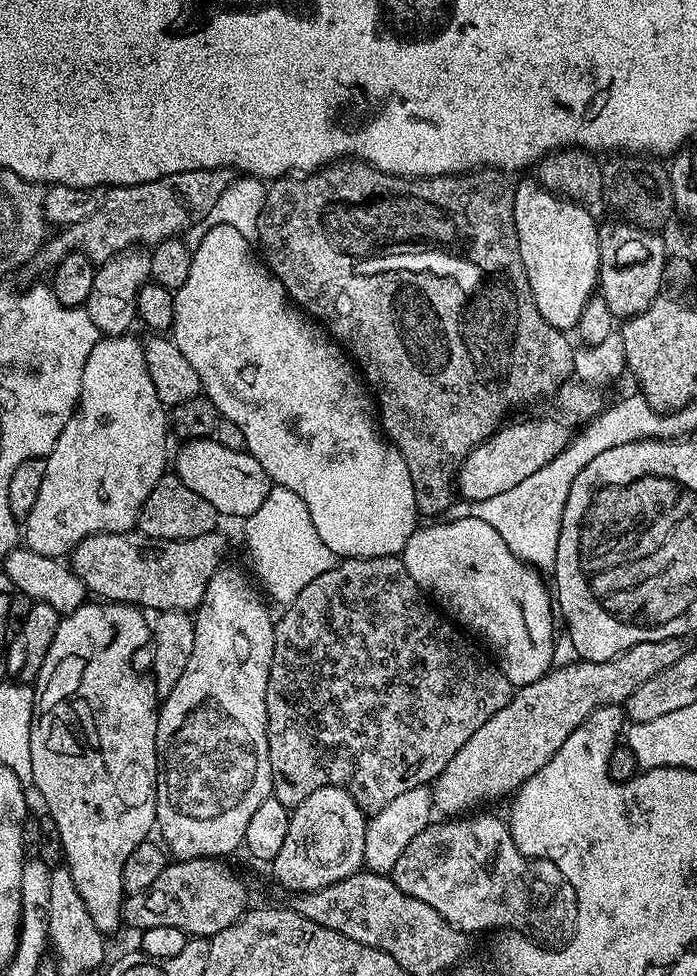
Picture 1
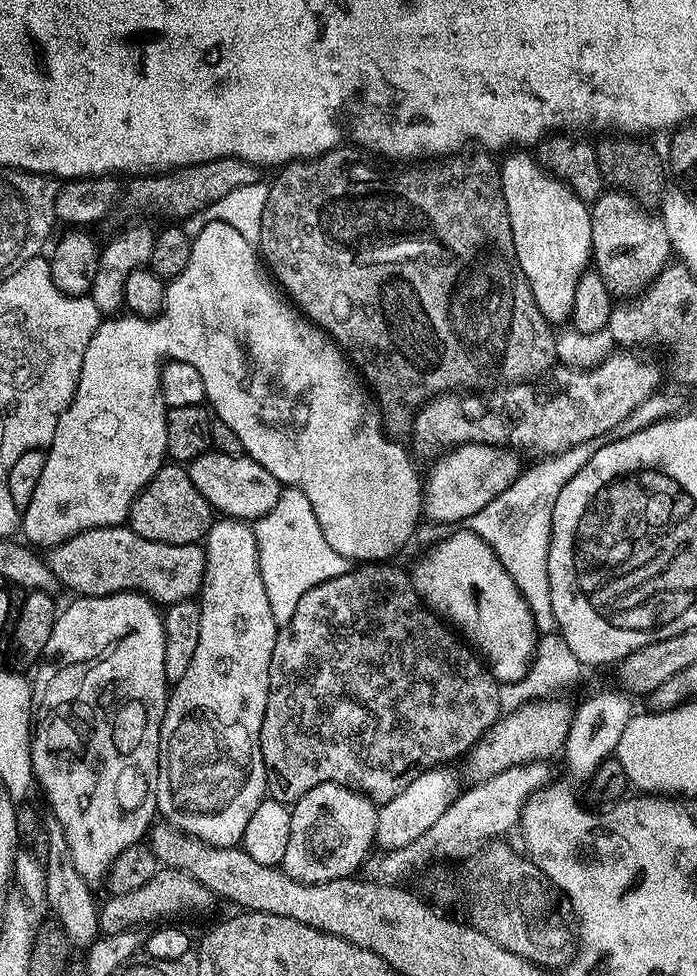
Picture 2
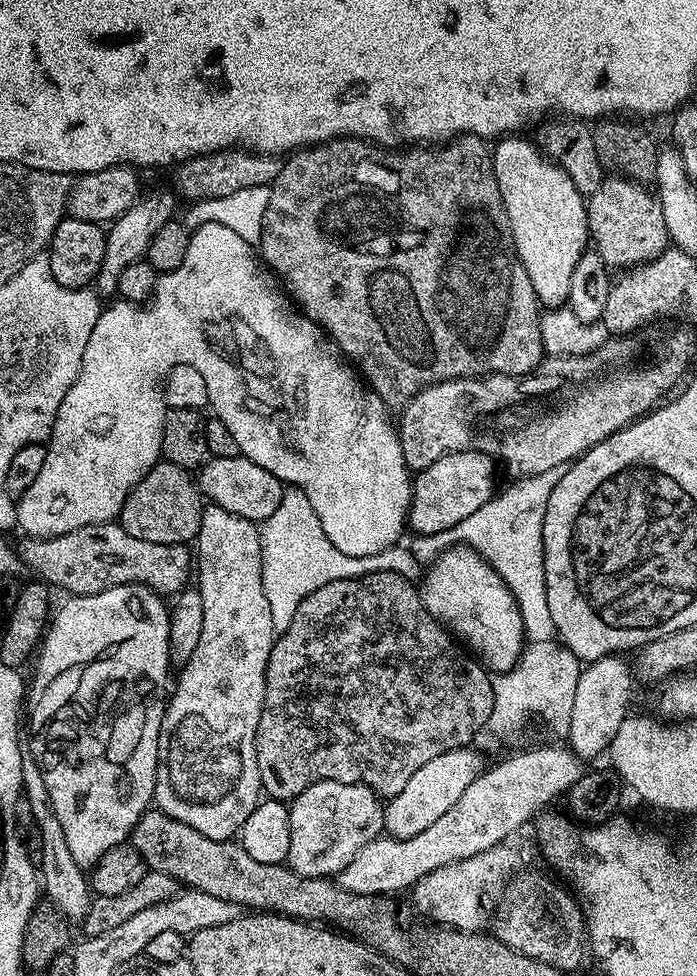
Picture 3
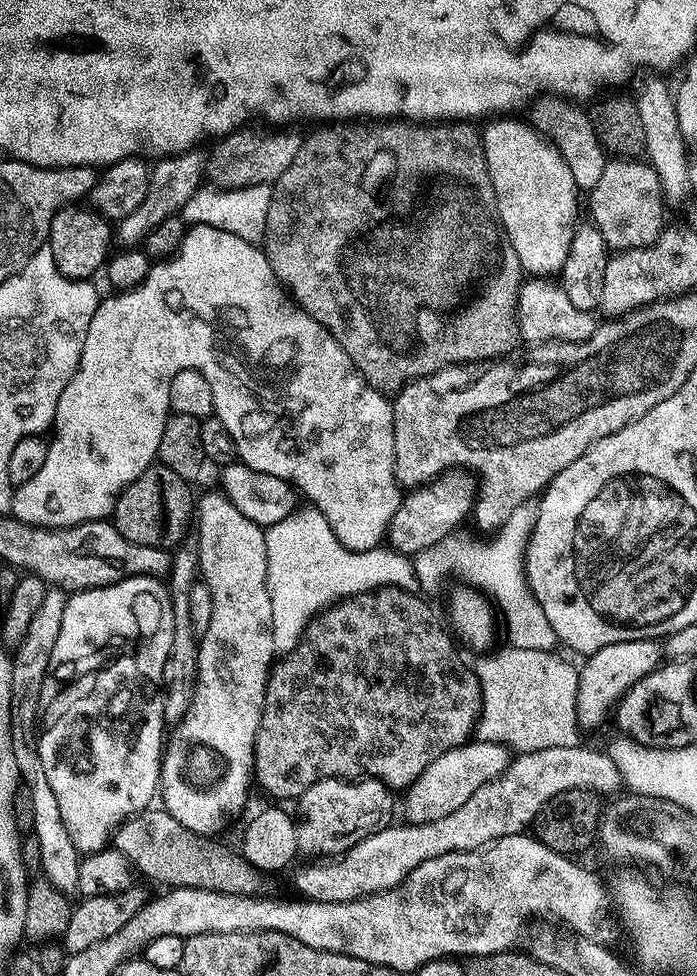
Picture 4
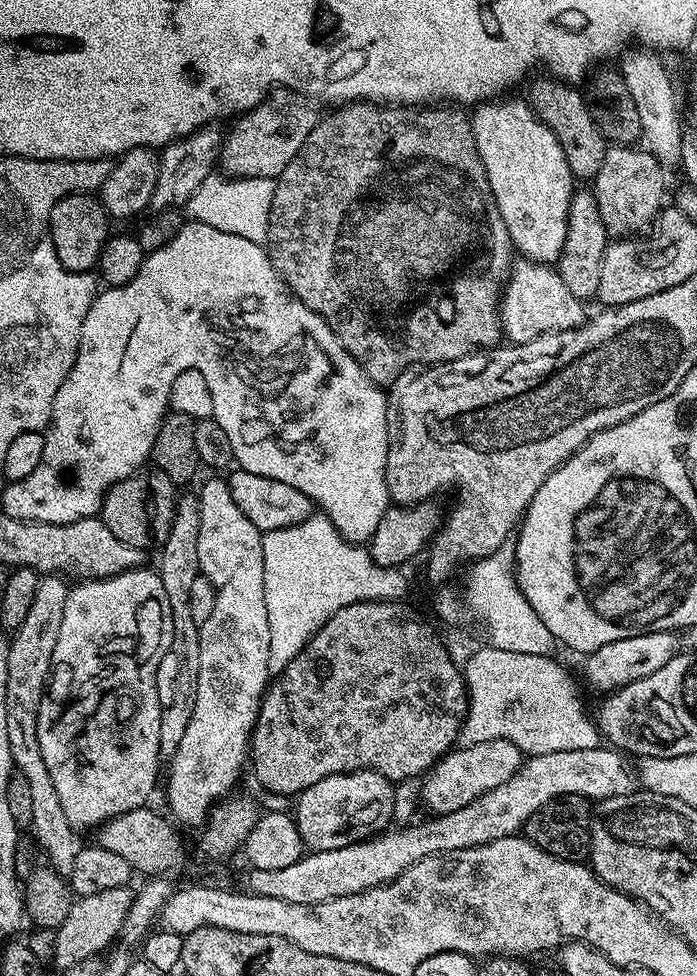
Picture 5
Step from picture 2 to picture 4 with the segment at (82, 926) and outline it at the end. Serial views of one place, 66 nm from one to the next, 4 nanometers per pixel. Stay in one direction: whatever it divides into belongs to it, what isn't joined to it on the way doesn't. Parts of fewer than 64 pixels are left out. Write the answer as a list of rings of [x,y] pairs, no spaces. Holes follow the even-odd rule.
[[[49,587],[46,598],[42,598],[42,606],[34,613],[30,622],[30,630],[26,630],[26,638],[14,650],[11,657],[12,673],[10,674],[10,742],[14,750],[14,758],[18,761],[18,770],[23,787],[28,788],[34,801],[34,826],[31,835],[36,836],[36,852],[40,855],[40,868],[43,879],[49,880],[59,892],[72,894],[78,888],[78,866],[82,853],[70,842],[70,833],[66,831],[66,822],[62,822],[62,813],[58,811],[58,802],[54,798],[54,790],[50,790],[50,782],[46,778],[46,770],[42,770],[42,758],[38,743],[38,717],[42,712],[40,691],[44,688],[44,675],[50,672],[48,663],[50,654],[54,654],[54,642],[58,642],[58,630],[62,626],[62,610],[66,610],[69,593]]]

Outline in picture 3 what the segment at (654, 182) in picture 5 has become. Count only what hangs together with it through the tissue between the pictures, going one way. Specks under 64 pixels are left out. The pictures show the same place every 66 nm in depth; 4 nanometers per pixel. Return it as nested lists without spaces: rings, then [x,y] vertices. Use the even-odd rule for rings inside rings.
[[[609,175],[594,190],[592,196],[587,197],[588,210],[588,235],[594,245],[594,251],[600,255],[605,267],[609,270],[629,270],[637,268],[640,264],[650,262],[658,258],[670,247],[668,231],[666,230],[666,218],[662,218],[662,206],[659,195],[653,194],[645,185],[638,184],[634,180],[625,180],[622,176]]]

